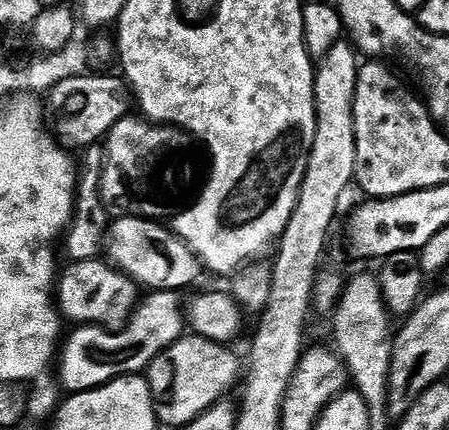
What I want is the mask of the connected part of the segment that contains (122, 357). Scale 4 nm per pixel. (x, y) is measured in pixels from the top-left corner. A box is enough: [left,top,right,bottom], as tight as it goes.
[59,290,187,392]

